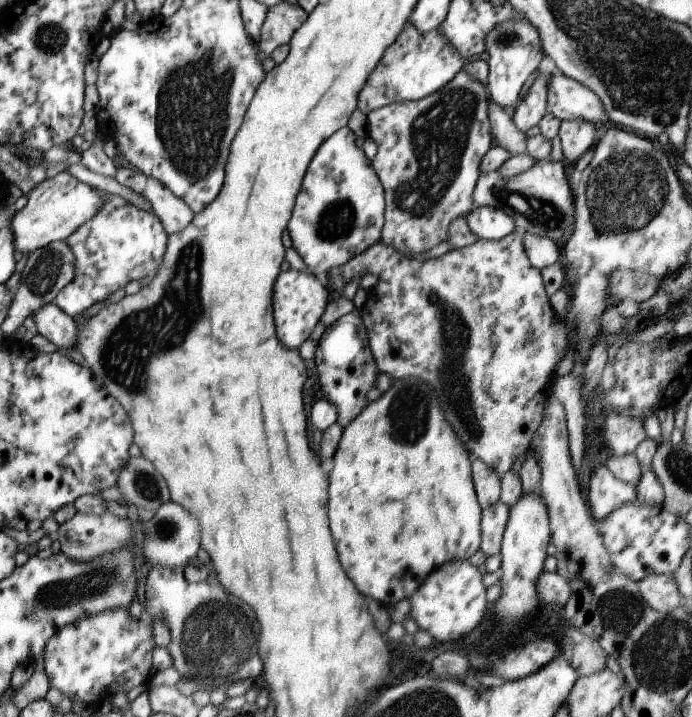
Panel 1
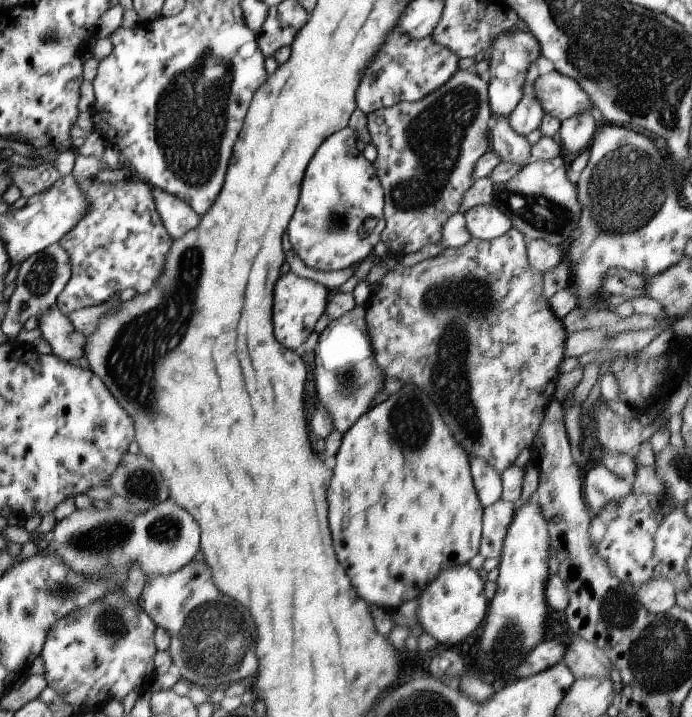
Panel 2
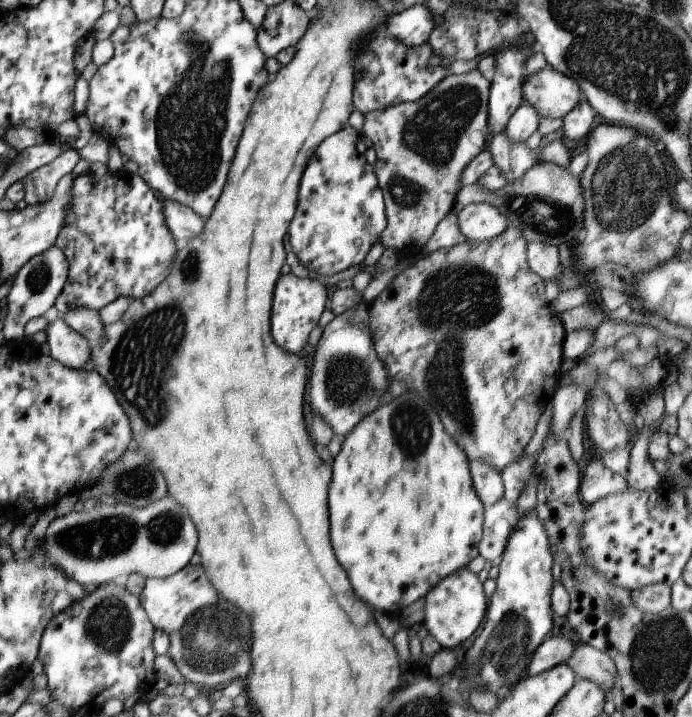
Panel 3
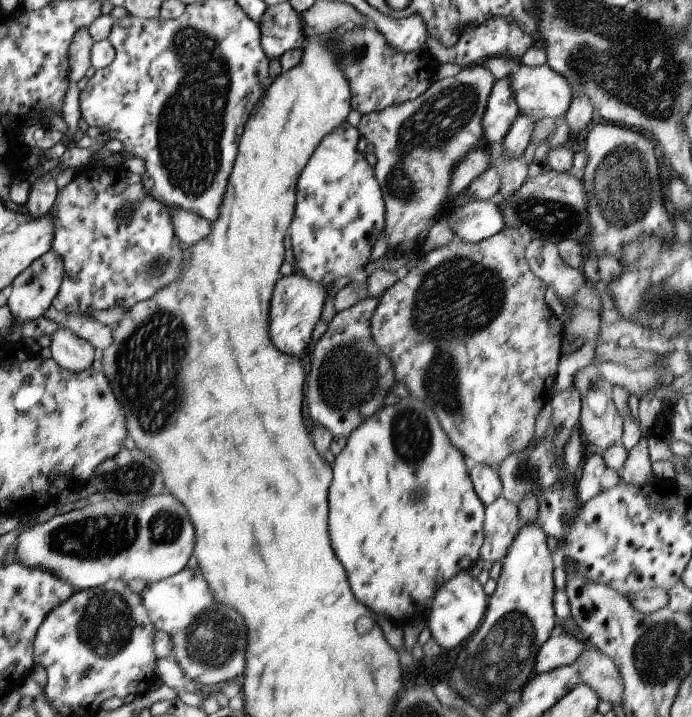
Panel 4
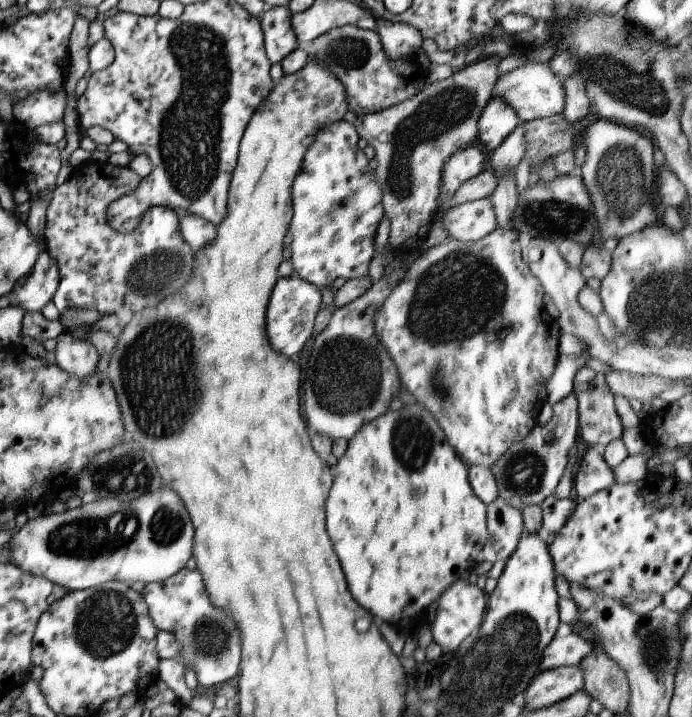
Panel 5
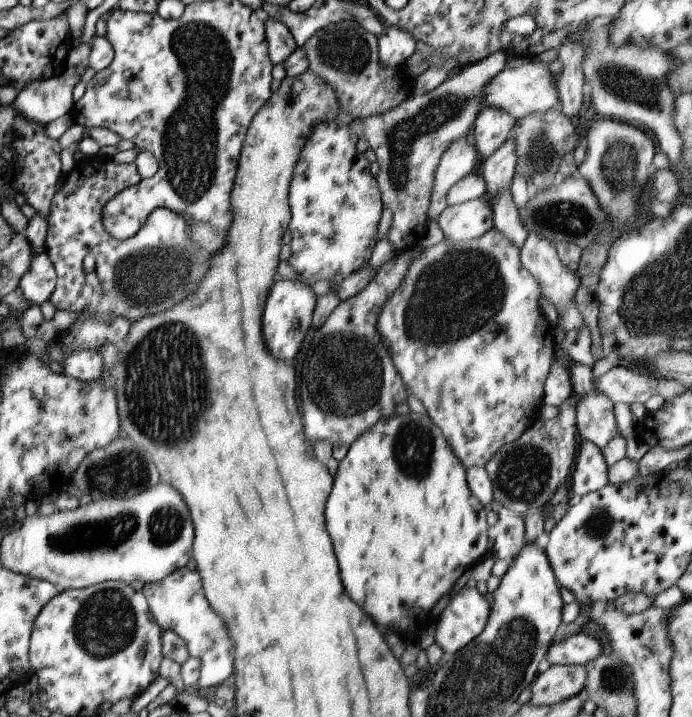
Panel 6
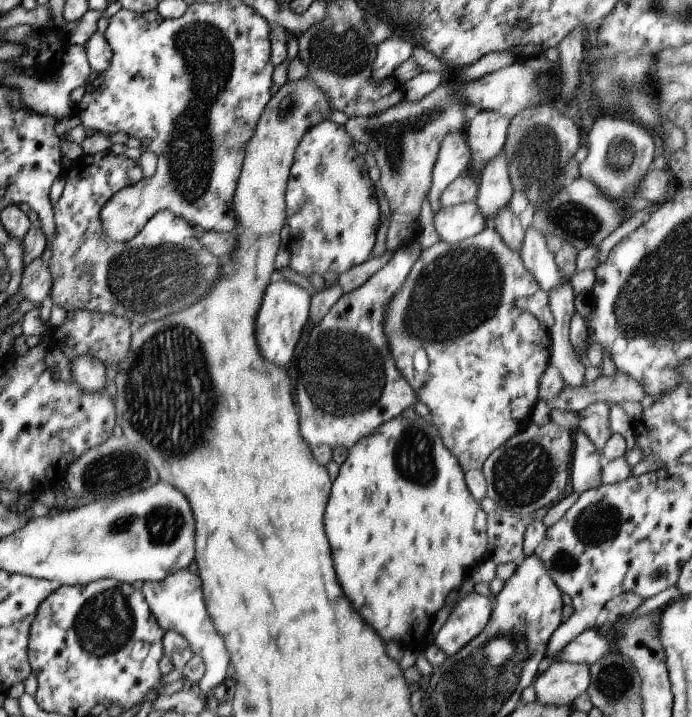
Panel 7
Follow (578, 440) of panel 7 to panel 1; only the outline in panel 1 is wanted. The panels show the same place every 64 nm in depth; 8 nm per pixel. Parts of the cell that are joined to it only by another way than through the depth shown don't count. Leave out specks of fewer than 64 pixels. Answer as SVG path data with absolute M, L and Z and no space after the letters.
M599 466L595 472L591 472L587 484L587 502L595 522L605 520L609 512L633 500L639 500L635 484L619 480L607 466Z

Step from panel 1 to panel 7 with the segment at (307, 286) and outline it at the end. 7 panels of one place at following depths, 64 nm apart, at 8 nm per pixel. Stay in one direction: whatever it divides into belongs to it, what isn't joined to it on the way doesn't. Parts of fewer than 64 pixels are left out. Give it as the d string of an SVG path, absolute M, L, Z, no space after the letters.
M279 278L277 282L271 282L265 288L257 316L255 316L255 340L261 356L267 362L273 362L277 366L289 364L297 338L309 320L309 300L311 296L303 288L283 278Z

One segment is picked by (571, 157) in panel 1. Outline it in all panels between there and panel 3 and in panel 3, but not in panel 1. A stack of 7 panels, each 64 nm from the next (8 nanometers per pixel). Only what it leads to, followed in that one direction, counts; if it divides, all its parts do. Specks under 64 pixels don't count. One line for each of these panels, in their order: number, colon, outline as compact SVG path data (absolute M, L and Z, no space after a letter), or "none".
2: M591 110L569 116L567 120L561 122L561 128L559 128L561 144L559 146L567 158L575 158L577 156L575 152L589 148L589 144L593 142L597 122L599 118Z
3: M581 98L563 118L563 138L567 138L567 142L579 142L583 138L589 136L589 132L593 130L597 116L595 110L591 108L591 104Z

